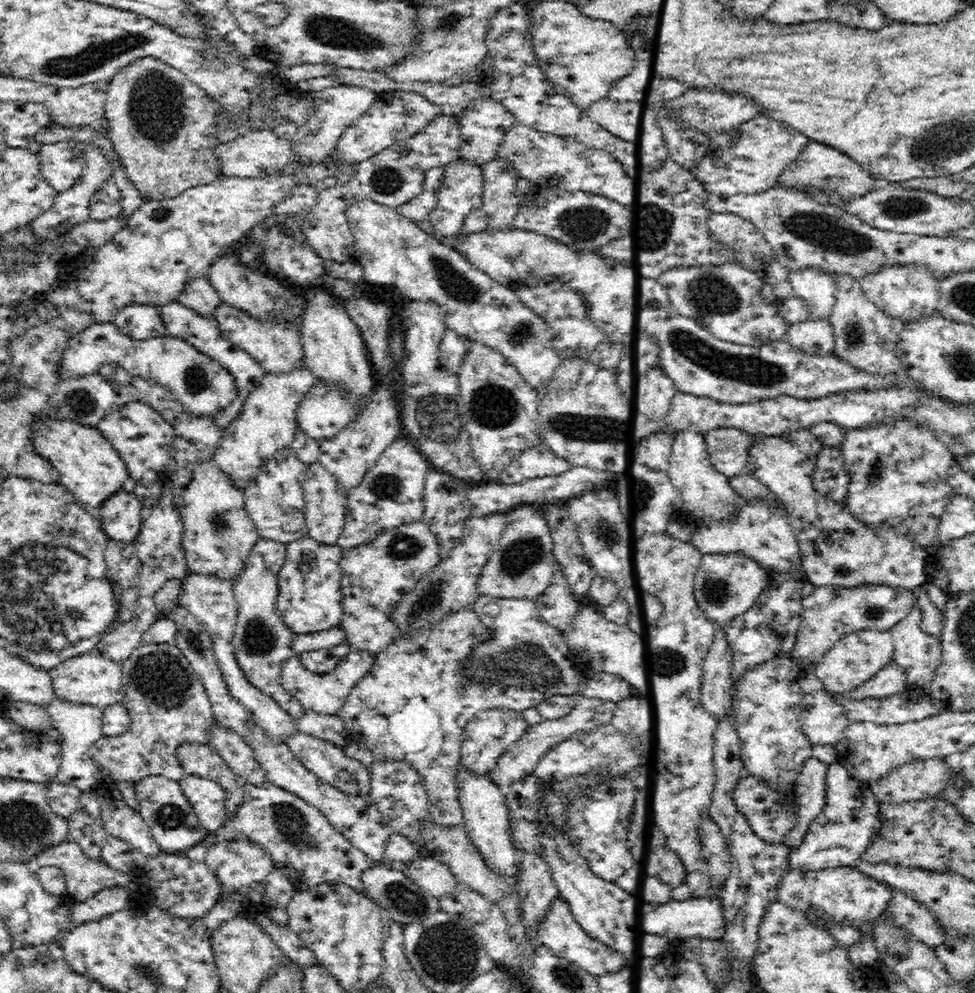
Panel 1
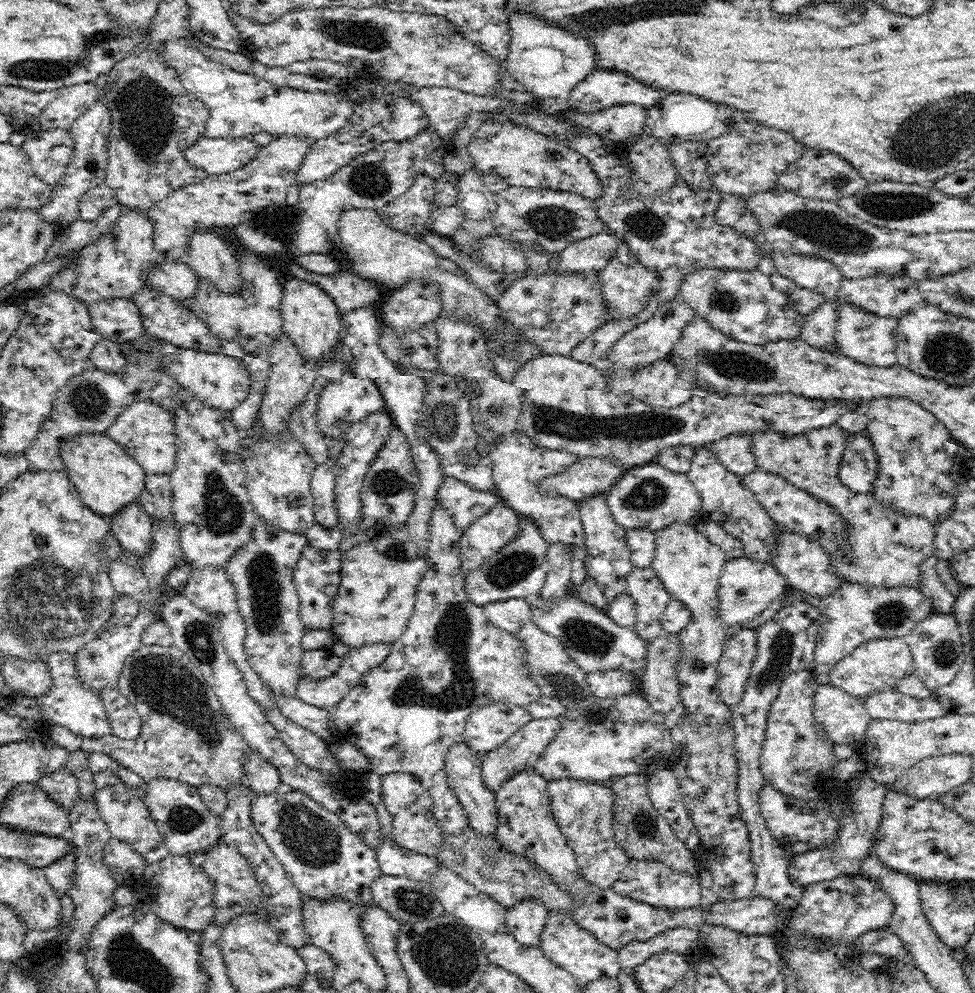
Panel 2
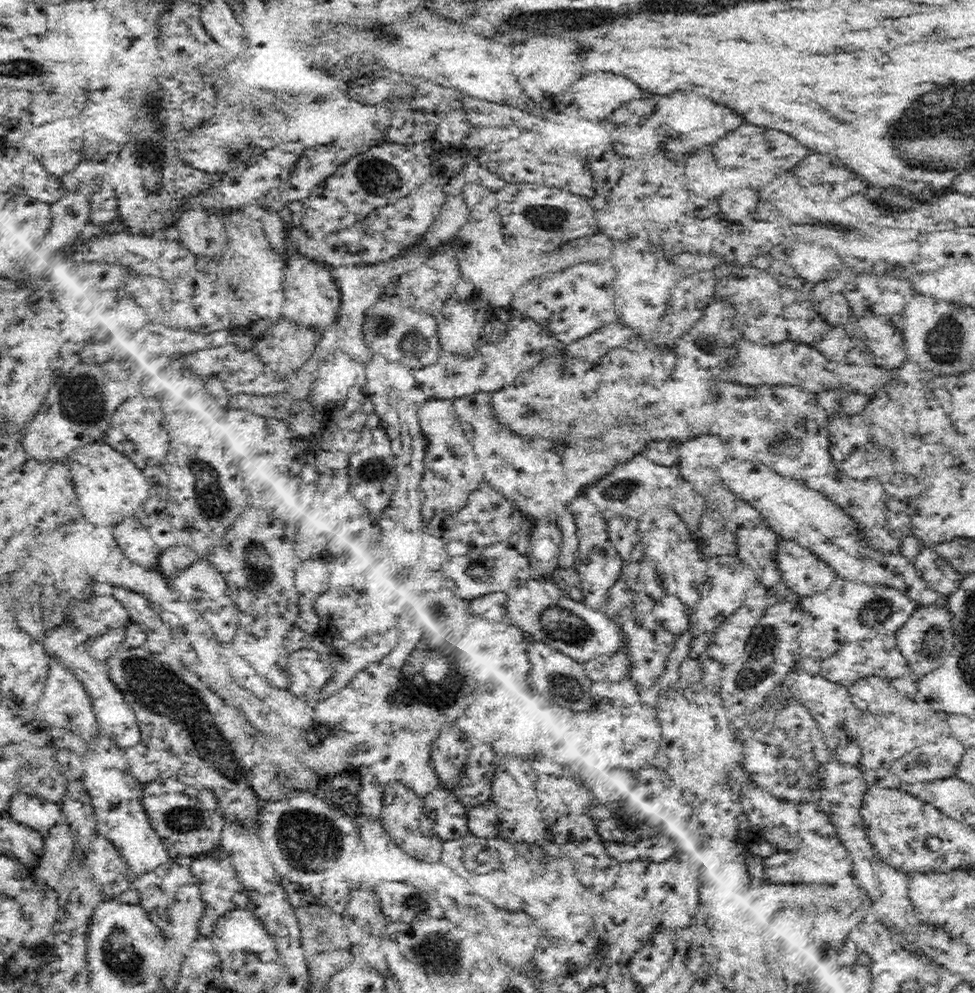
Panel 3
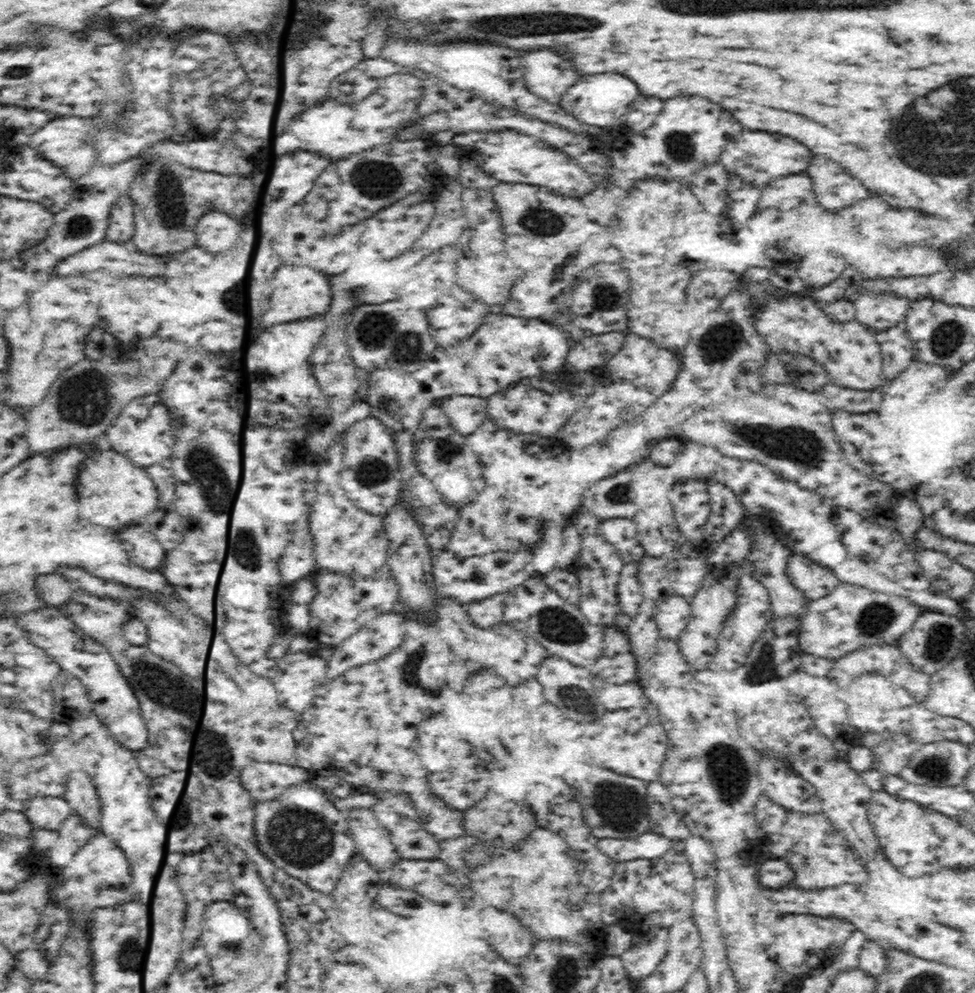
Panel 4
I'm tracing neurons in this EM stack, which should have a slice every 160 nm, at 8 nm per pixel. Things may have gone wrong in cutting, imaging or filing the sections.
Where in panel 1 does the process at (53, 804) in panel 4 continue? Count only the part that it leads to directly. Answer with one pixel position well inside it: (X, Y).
(18, 819)

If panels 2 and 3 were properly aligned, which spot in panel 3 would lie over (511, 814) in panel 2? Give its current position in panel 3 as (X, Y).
(505, 816)

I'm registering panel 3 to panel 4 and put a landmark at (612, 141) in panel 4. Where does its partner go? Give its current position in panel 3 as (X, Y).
(612, 138)

